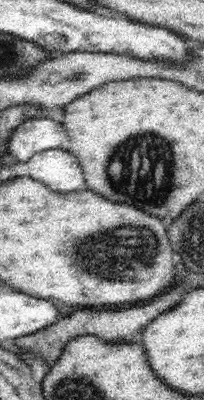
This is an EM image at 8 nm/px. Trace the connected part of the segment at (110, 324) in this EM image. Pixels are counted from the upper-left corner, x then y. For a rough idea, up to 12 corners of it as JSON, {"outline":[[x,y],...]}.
{"outline":[[175,286],[147,306],[83,307],[17,338],[50,365],[74,338],[115,344],[132,338],[185,298]]}

